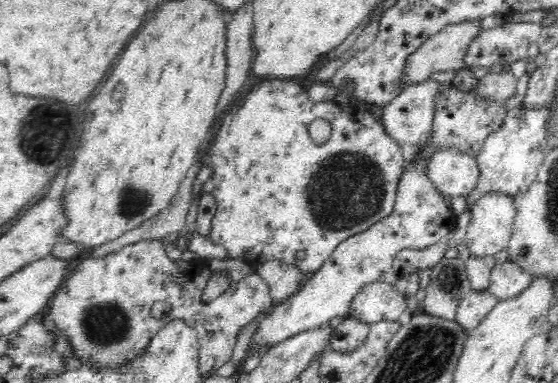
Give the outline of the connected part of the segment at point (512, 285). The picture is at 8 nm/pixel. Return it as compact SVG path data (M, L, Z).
M509 260L496 263L493 267L488 292L497 302L515 298L534 284L532 274Z

